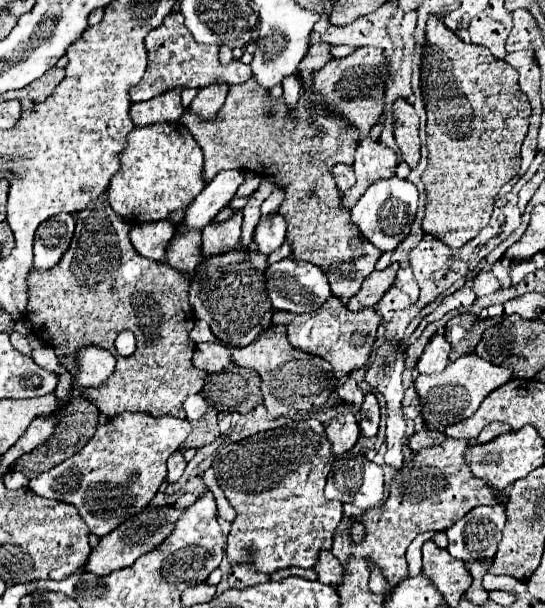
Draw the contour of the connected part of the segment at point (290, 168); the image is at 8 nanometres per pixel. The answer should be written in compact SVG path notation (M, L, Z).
M250 79L230 87L226 103L214 121L202 121L192 113L184 113L180 121L204 151L204 181L210 181L222 169L242 169L276 177L276 185L286 193L278 213L284 215L284 221L288 223L286 241L292 247L292 259L318 265L328 275L332 293L350 299L360 291L362 281L376 269L380 257L380 251L348 221L348 209L338 209L340 191L330 175L330 169L336 163L354 163L358 131L348 127L342 119L326 117L318 111L314 119L324 131L320 133L308 123L312 99L310 93L300 95L296 119L290 119L284 99L270 99L268 91Z

